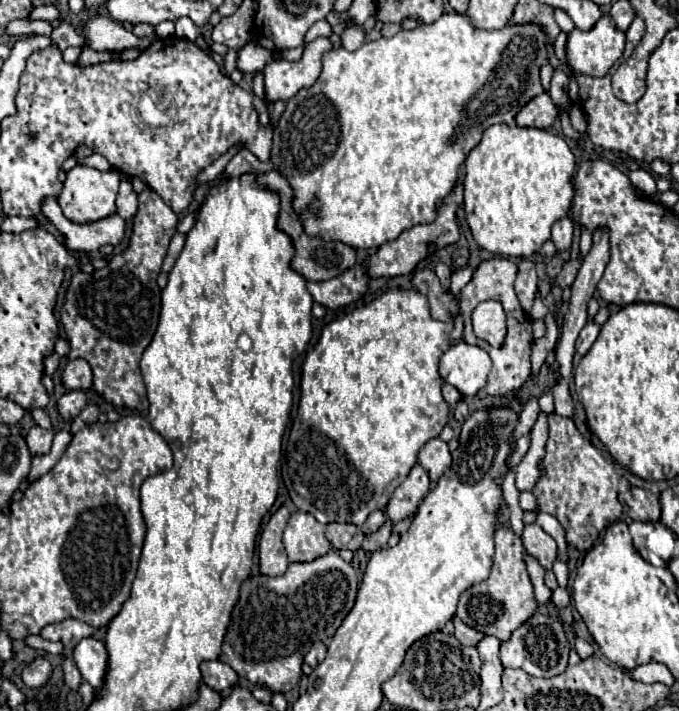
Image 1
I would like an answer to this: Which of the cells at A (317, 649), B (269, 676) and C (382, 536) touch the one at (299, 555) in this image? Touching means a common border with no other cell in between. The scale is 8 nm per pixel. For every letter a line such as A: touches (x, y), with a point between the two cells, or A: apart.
A: apart
B: touches (311, 560)
C: apart

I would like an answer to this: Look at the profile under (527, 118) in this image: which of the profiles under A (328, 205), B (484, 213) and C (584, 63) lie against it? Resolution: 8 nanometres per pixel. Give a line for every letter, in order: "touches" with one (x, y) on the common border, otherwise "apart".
A: touches (525, 105)
B: touches (531, 127)
C: apart

